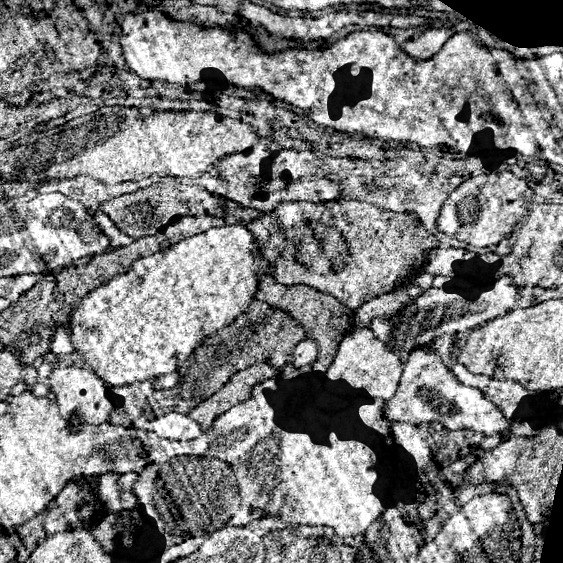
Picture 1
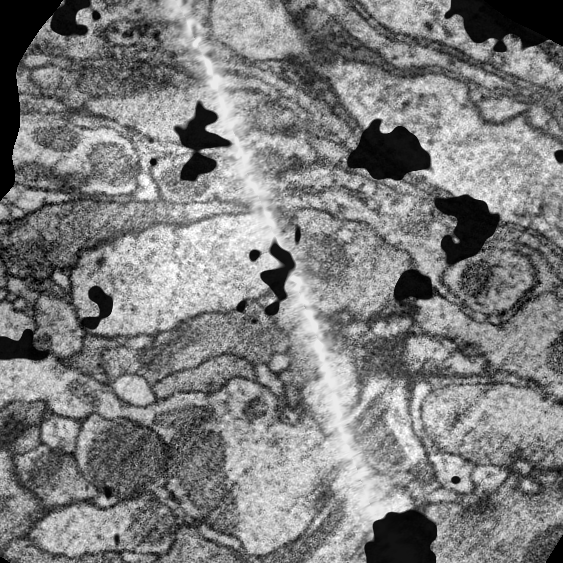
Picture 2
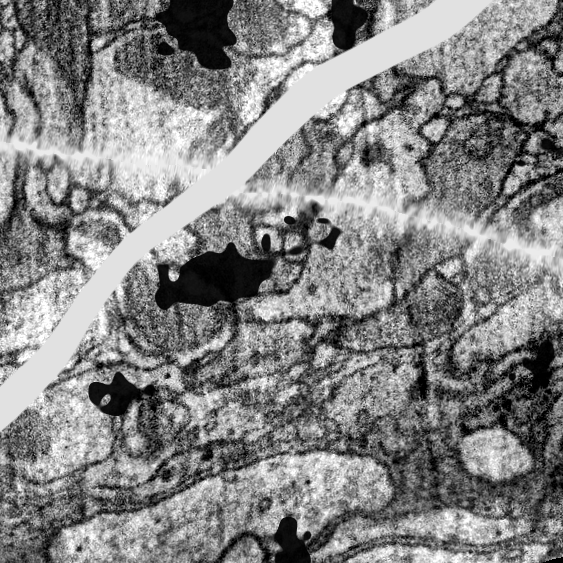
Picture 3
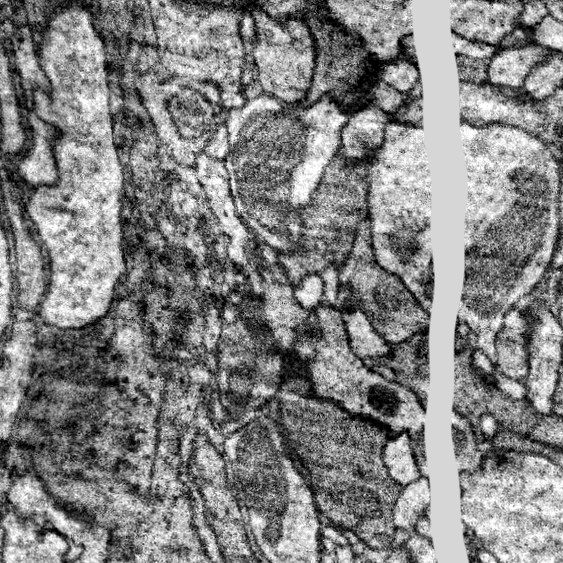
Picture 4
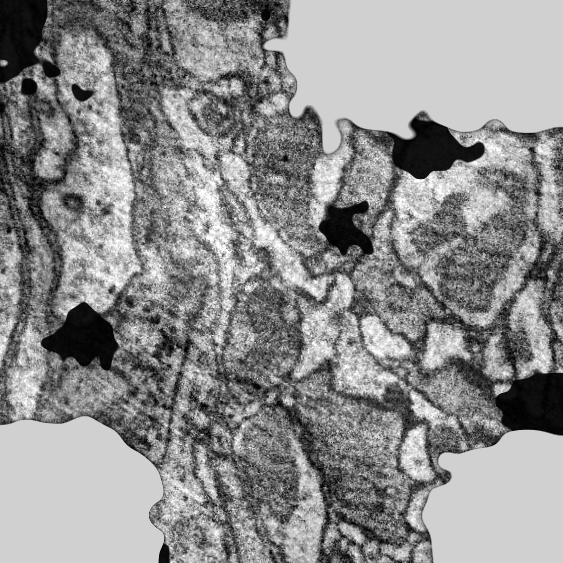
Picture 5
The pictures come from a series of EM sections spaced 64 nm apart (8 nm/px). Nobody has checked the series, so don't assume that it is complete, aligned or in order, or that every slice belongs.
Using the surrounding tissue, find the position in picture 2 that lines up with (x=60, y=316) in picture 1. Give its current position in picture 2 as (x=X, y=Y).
(x=65, y=243)

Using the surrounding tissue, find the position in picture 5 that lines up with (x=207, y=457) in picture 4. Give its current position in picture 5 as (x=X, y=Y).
(x=214, y=456)

